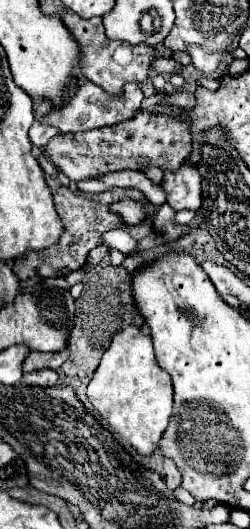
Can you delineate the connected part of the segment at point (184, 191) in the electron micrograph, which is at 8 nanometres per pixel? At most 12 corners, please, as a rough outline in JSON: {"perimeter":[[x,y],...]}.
{"perimeter":[[182,163],[164,171],[162,189],[174,211],[202,207],[202,177]]}

